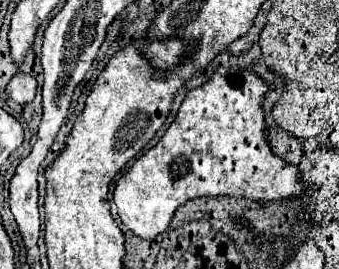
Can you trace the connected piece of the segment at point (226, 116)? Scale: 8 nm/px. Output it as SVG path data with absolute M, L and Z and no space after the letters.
M222 66L212 74L212 78L206 84L188 92L176 114L176 120L168 126L158 144L150 148L146 154L142 154L114 186L114 204L118 210L118 218L126 224L126 228L132 234L144 240L156 238L168 228L176 208L194 196L226 194L258 202L270 202L300 196L304 192L304 184L298 180L296 166L284 162L282 158L276 158L268 148L262 112L262 100L266 92L268 84L250 70Z

